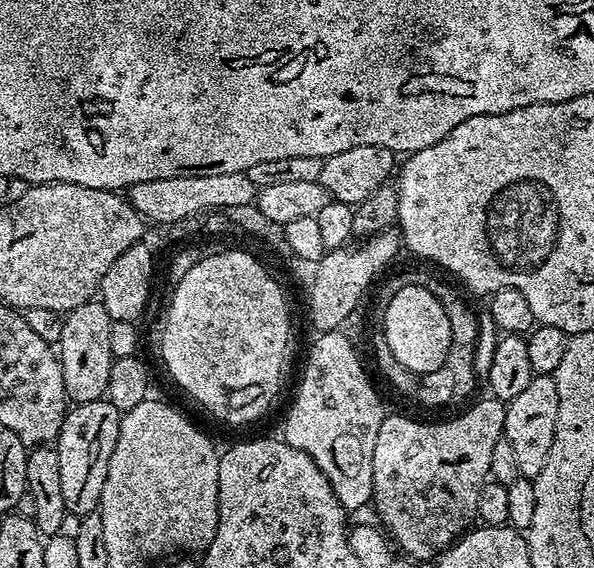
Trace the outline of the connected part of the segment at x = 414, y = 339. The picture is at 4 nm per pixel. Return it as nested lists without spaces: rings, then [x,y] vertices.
[[[403,285],[393,297],[387,298],[384,309],[384,325],[382,331],[386,335],[386,343],[390,343],[390,351],[402,367],[415,373],[429,373],[445,368],[452,336],[450,335],[450,319],[446,319],[446,311],[442,311],[442,303],[423,285]]]

